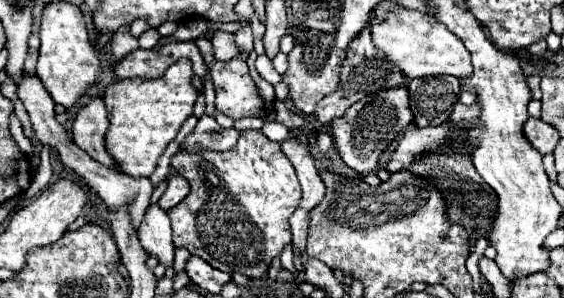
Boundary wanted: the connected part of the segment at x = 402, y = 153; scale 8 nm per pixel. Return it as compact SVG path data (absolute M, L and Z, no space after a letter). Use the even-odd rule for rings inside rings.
M416 125L408 127L396 151L392 153L386 171L396 173L400 169L406 169L418 155L422 155L422 151L440 151L448 141L448 127L450 125L424 127L424 129L418 129Z

